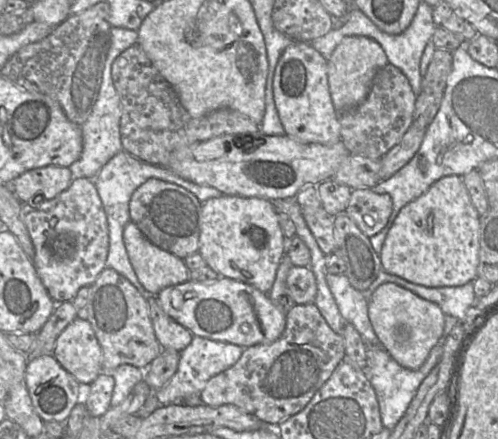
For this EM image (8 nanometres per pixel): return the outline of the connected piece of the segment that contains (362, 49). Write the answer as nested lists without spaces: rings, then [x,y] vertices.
[[[347,36],[338,44],[327,61],[328,84],[333,106],[338,114],[359,106],[368,96],[375,75],[387,65],[382,47],[364,36]]]

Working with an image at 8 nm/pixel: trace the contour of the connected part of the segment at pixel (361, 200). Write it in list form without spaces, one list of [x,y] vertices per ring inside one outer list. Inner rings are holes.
[[[352,189],[344,212],[370,238],[386,226],[392,200],[388,194],[376,194],[371,189]]]

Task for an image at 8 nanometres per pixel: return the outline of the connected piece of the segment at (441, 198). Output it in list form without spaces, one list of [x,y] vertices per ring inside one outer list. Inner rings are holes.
[[[458,175],[440,178],[419,198],[405,205],[388,231],[379,254],[382,269],[411,283],[425,287],[458,287],[474,281],[479,263],[480,215]]]

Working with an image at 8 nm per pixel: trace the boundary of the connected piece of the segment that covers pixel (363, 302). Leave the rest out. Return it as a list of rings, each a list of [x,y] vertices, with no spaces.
[[[326,273],[325,278],[341,316],[345,323],[352,324],[358,331],[366,344],[366,351],[368,346],[381,346],[370,322],[368,316],[368,301],[364,297],[363,293],[352,287],[345,274],[333,275]]]

